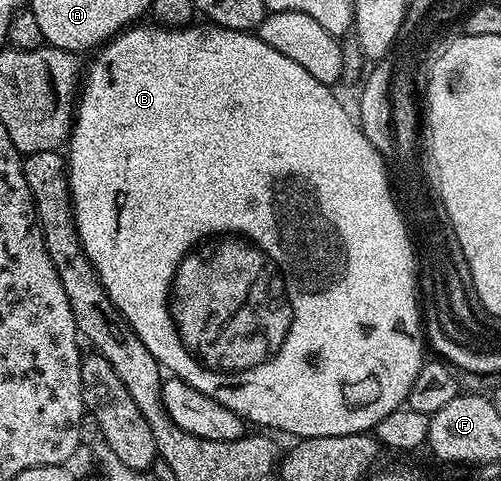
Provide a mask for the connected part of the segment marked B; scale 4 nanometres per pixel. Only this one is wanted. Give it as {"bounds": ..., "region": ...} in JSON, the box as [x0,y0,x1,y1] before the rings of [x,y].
{"bounds":[66,22,424,438],"region":[[[150,22],[150,25],[148,25],[148,26],[147,26],[147,28],[138,28],[138,27],[142,27],[142,26],[131,26],[131,27],[129,27],[129,28],[127,28],[127,29],[126,29],[126,31],[125,31],[125,32],[120,32],[120,33],[118,33],[118,35],[117,35],[117,36],[115,36],[115,37],[114,37],[114,39],[112,39],[112,40],[107,40],[107,41],[106,41],[106,43],[105,43],[105,44],[103,44],[103,45],[101,45],[101,47],[99,47],[99,48],[98,48],[98,49],[97,49],[97,51],[95,51],[95,52],[94,52],[94,53],[93,53],[93,56],[92,56],[92,59],[91,59],[91,60],[90,60],[90,61],[89,61],[89,64],[88,64],[88,67],[89,67],[89,68],[91,68],[91,69],[92,69],[92,71],[93,71],[93,72],[94,72],[94,78],[96,78],[96,76],[98,76],[98,74],[100,74],[100,64],[102,64],[102,80],[94,80],[94,96],[86,96],[86,95],[84,95],[84,94],[83,94],[83,92],[81,92],[81,91],[79,91],[79,92],[78,92],[78,94],[77,94],[77,99],[76,99],[76,111],[75,111],[75,114],[74,114],[74,127],[73,127],[73,128],[71,128],[71,129],[70,129],[70,134],[69,134],[69,137],[68,137],[68,149],[69,149],[69,148],[70,148],[70,152],[69,152],[69,151],[68,151],[68,159],[67,159],[67,161],[66,161],[66,174],[67,174],[67,177],[68,177],[68,179],[69,179],[69,182],[70,182],[70,204],[71,204],[71,205],[72,205],[72,206],[73,206],[73,207],[74,207],[74,225],[75,225],[75,226],[76,226],[76,230],[77,230],[77,231],[78,231],[78,237],[79,237],[79,238],[80,238],[80,242],[81,242],[81,243],[82,243],[82,248],[83,248],[83,249],[84,249],[84,251],[85,251],[85,252],[86,252],[86,257],[87,257],[87,258],[88,258],[88,259],[89,259],[89,260],[90,260],[90,261],[91,261],[91,262],[92,262],[92,266],[93,266],[93,267],[94,267],[94,269],[95,269],[95,270],[96,270],[96,274],[97,274],[97,275],[98,275],[98,280],[99,280],[99,281],[100,281],[100,283],[101,283],[101,284],[102,284],[102,285],[103,285],[103,286],[104,286],[104,290],[105,290],[105,291],[106,291],[106,294],[107,294],[107,296],[109,296],[109,297],[110,297],[110,300],[111,300],[111,301],[112,301],[112,303],[114,303],[114,304],[115,304],[115,306],[117,306],[117,307],[118,307],[118,310],[119,310],[119,312],[121,312],[121,313],[122,313],[122,316],[123,316],[123,318],[124,318],[124,319],[126,319],[126,323],[127,323],[127,324],[129,324],[129,326],[130,326],[130,328],[131,328],[131,329],[132,329],[132,331],[133,331],[133,332],[135,332],[135,334],[136,334],[136,335],[138,335],[138,337],[140,337],[140,338],[141,338],[141,339],[142,339],[142,341],[143,341],[143,342],[144,342],[144,346],[148,346],[148,350],[149,350],[149,351],[150,351],[150,352],[151,352],[151,354],[152,354],[152,355],[154,355],[154,357],[155,357],[155,358],[156,358],[156,359],[158,359],[158,363],[159,363],[159,364],[161,364],[161,365],[162,365],[162,367],[163,367],[163,369],[165,369],[165,371],[166,371],[166,372],[167,372],[167,373],[169,373],[169,375],[170,375],[170,376],[171,376],[171,377],[174,377],[174,378],[177,378],[177,379],[180,379],[180,380],[185,380],[185,382],[186,382],[186,384],[188,384],[188,385],[190,385],[190,386],[192,386],[192,387],[193,387],[193,388],[196,388],[196,389],[198,389],[198,390],[200,390],[200,392],[201,392],[201,393],[202,393],[202,394],[208,394],[208,398],[212,398],[212,399],[213,399],[213,400],[215,400],[215,401],[216,401],[216,402],[220,402],[220,404],[221,404],[221,405],[222,405],[222,406],[228,406],[228,408],[229,408],[229,409],[230,409],[230,410],[232,410],[232,411],[233,411],[233,412],[235,412],[235,413],[236,413],[236,414],[240,414],[240,415],[241,415],[241,416],[242,416],[242,419],[243,419],[243,420],[245,420],[245,421],[247,421],[247,422],[249,422],[249,423],[250,423],[250,424],[251,424],[251,425],[254,425],[254,424],[259,424],[259,426],[260,426],[260,427],[262,427],[262,428],[259,428],[259,429],[262,429],[262,430],[270,430],[270,429],[266,429],[266,428],[275,428],[275,430],[276,430],[276,431],[278,431],[278,432],[287,432],[287,434],[288,434],[288,435],[290,435],[290,436],[294,436],[294,437],[293,437],[293,438],[309,438],[309,437],[312,437],[312,436],[356,436],[356,435],[359,435],[359,434],[366,434],[366,433],[369,433],[369,432],[370,432],[370,431],[371,431],[371,430],[373,430],[373,428],[374,428],[374,427],[376,427],[376,426],[377,426],[377,424],[378,424],[378,423],[379,423],[379,422],[380,422],[380,418],[388,418],[388,414],[392,414],[392,410],[396,410],[396,409],[397,409],[397,408],[401,408],[401,407],[403,407],[403,405],[405,405],[405,404],[406,404],[406,399],[407,399],[407,398],[408,398],[408,394],[409,394],[409,393],[410,393],[410,391],[411,391],[411,390],[412,390],[412,382],[416,382],[416,374],[420,374],[420,370],[421,370],[421,369],[422,369],[422,366],[423,366],[423,363],[424,363],[424,355],[423,355],[423,356],[422,356],[422,332],[423,332],[423,333],[424,333],[424,316],[423,316],[423,313],[422,313],[422,312],[421,312],[421,311],[420,311],[420,295],[419,295],[419,284],[418,284],[418,281],[416,281],[416,280],[415,280],[415,279],[410,279],[410,278],[409,278],[409,277],[408,277],[408,273],[409,273],[409,271],[410,271],[410,266],[411,266],[411,264],[412,264],[412,259],[411,259],[411,252],[410,252],[410,247],[409,247],[409,246],[408,246],[408,245],[407,245],[407,239],[406,239],[406,236],[405,236],[405,235],[403,235],[403,228],[402,228],[402,224],[399,224],[399,221],[398,221],[398,216],[397,216],[397,215],[395,215],[395,214],[393,214],[393,213],[392,213],[392,211],[388,211],[388,210],[386,210],[386,209],[385,209],[385,208],[384,208],[384,205],[385,205],[385,204],[387,204],[387,202],[388,202],[388,201],[389,201],[389,197],[388,197],[388,196],[387,196],[387,192],[386,192],[386,187],[388,187],[388,185],[389,185],[389,184],[383,184],[383,185],[380,185],[380,178],[378,178],[378,176],[374,176],[374,164],[372,164],[372,172],[366,172],[366,152],[332,152],[332,140],[328,140],[328,136],[318,136],[318,122],[302,122],[302,118],[286,118],[286,96],[327,96],[327,94],[329,94],[329,92],[330,92],[330,91],[331,91],[331,89],[330,89],[330,88],[329,88],[329,87],[327,87],[327,85],[325,85],[325,84],[321,84],[321,83],[320,83],[320,82],[316,82],[316,78],[312,78],[312,74],[308,74],[308,70],[304,70],[304,66],[300,66],[300,65],[299,65],[299,64],[297,64],[297,62],[292,62],[292,58],[284,58],[284,54],[280,54],[280,53],[278,53],[278,52],[277,52],[277,50],[272,50],[272,46],[268,46],[268,42],[264,42],[264,41],[263,41],[263,40],[262,40],[262,39],[261,39],[261,38],[260,38],[260,37],[258,37],[258,35],[257,35],[257,34],[255,34],[255,33],[254,33],[254,32],[253,32],[253,31],[248,31],[248,32],[237,32],[237,31],[236,31],[236,30],[232,30],[232,29],[231,29],[231,28],[222,28],[222,27],[221,27],[221,26],[220,26],[220,25],[219,25],[219,24],[212,24],[212,23],[209,23],[209,22],[201,22],[201,23],[202,23],[202,24],[198,24],[198,23],[199,23],[199,22],[194,22],[194,23],[191,23],[191,24],[190,24],[190,25],[189,25],[189,26],[159,26],[159,25],[158,25],[158,24],[157,24],[157,23],[154,23],[154,22]]]}

